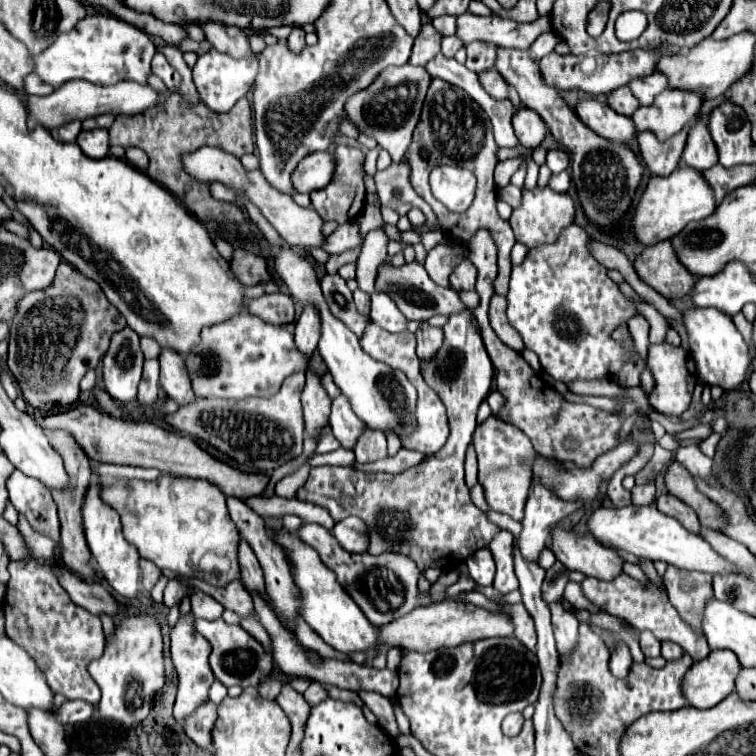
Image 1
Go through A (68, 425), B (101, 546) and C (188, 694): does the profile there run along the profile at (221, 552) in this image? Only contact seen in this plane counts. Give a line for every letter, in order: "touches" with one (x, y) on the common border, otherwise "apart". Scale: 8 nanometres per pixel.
A: touches (197, 478)
B: touches (120, 522)
C: apart

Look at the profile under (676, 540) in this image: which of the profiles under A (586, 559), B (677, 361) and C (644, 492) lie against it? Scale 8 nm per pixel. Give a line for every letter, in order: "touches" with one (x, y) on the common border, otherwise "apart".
A: touches (601, 542)
B: apart
C: touches (642, 505)

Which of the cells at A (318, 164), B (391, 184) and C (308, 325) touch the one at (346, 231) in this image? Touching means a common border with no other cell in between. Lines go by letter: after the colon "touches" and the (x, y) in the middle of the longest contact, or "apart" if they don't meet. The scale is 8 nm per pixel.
A: apart
B: apart
C: apart

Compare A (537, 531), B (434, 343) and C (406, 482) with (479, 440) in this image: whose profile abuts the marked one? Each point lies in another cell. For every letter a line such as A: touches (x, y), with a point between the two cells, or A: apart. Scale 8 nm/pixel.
A: touches (524, 507)
B: apart
C: touches (473, 434)

